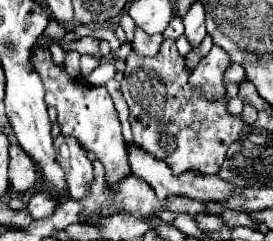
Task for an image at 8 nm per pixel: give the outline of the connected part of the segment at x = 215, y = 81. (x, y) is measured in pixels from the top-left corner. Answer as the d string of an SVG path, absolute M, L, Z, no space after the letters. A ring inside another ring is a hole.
M213 46L211 52L201 58L197 68L191 72L189 84L199 86L205 90L205 96L217 96L225 92L223 88L223 74L233 62L229 60L229 54L223 48Z

